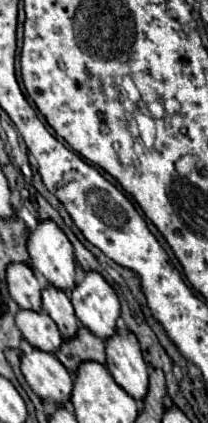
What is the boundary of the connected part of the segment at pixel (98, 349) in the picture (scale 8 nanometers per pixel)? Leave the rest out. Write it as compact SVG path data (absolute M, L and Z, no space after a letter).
M79 329L79 337L75 341L65 341L63 349L59 349L55 357L71 375L75 375L83 361L97 361L105 365L105 345L99 341L99 337L91 337L87 329Z

